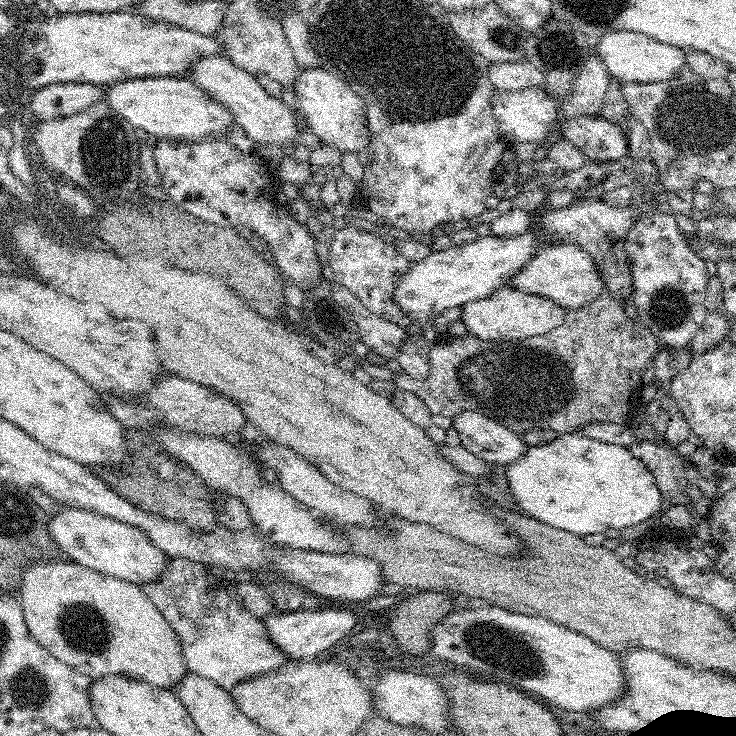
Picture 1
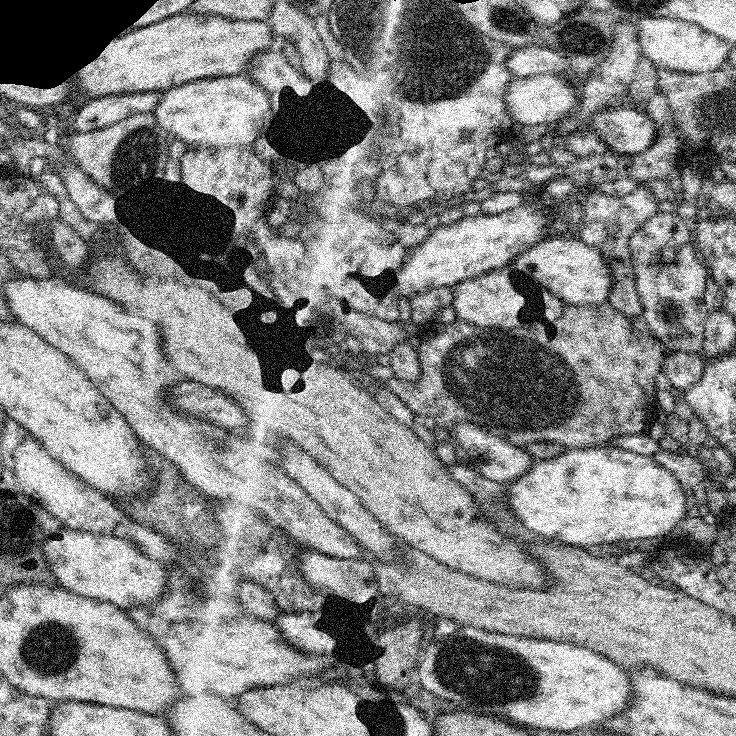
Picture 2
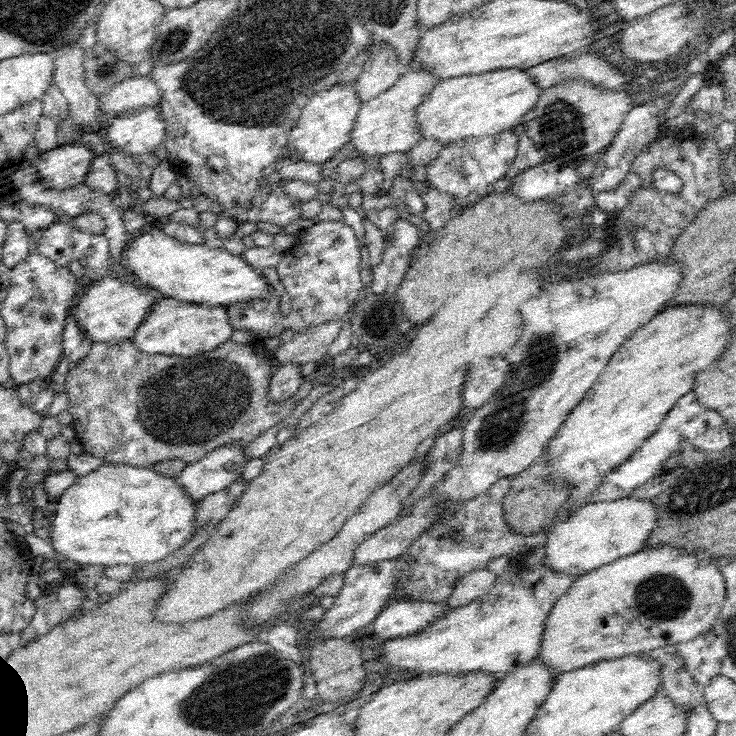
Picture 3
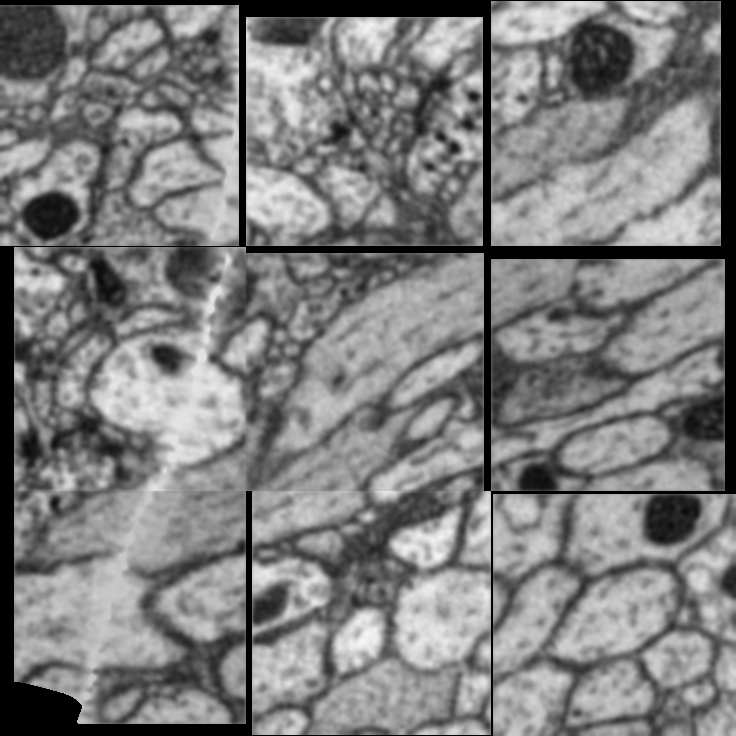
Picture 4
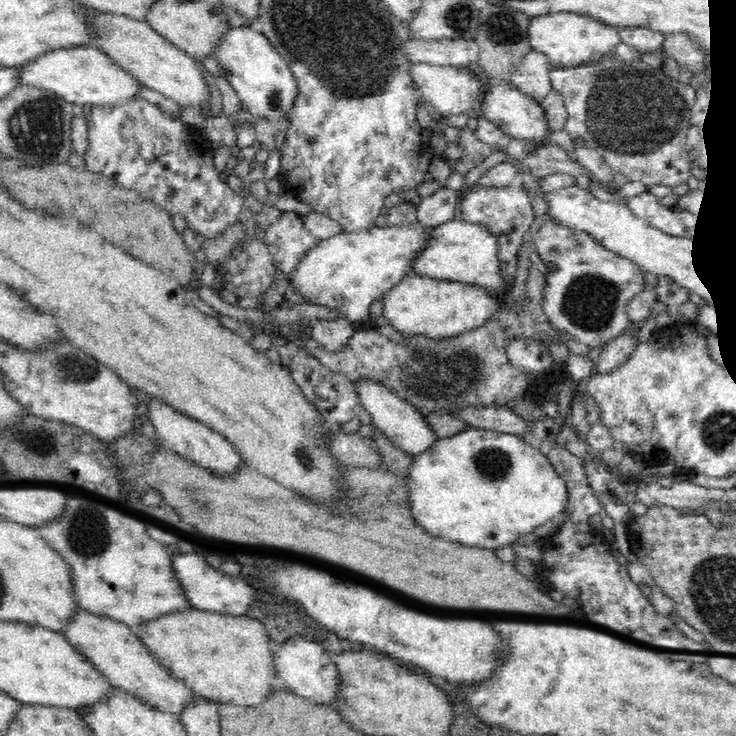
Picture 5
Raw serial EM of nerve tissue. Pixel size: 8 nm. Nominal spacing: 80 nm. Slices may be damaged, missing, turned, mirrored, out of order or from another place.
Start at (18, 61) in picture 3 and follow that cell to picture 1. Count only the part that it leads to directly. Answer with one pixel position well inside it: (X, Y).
(633, 56)

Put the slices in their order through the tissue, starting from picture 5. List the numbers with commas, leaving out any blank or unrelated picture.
5, 4, 1, 2, 3

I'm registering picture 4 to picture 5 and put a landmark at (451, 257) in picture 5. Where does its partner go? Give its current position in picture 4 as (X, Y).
(196, 168)

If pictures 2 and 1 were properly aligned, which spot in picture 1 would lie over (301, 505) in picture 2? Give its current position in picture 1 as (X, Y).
(307, 518)

